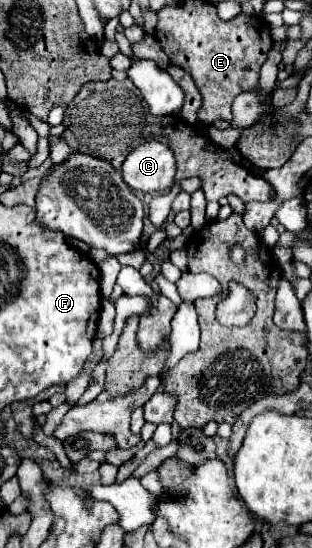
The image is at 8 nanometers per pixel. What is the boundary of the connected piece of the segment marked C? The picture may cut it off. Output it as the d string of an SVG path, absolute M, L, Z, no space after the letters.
M145 142L137 146L121 164L123 180L129 188L141 192L159 192L175 184L175 156L157 142Z

